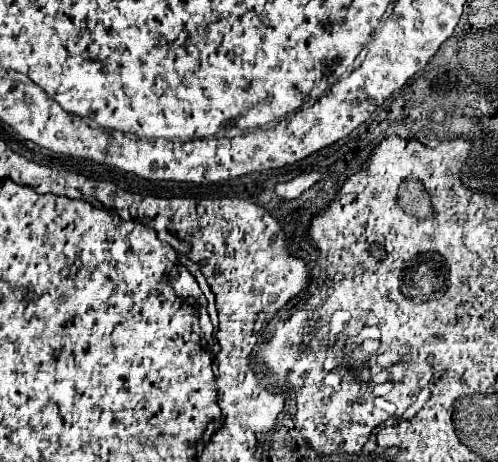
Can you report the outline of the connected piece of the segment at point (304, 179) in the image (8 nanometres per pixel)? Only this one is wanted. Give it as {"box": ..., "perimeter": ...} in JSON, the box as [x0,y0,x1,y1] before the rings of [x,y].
{"box":[275,171,322,200],"perimeter":[[[318,171],[304,173],[293,180],[284,183],[278,183],[275,187],[275,193],[285,200],[296,199],[304,191],[315,185],[322,178]]]}

